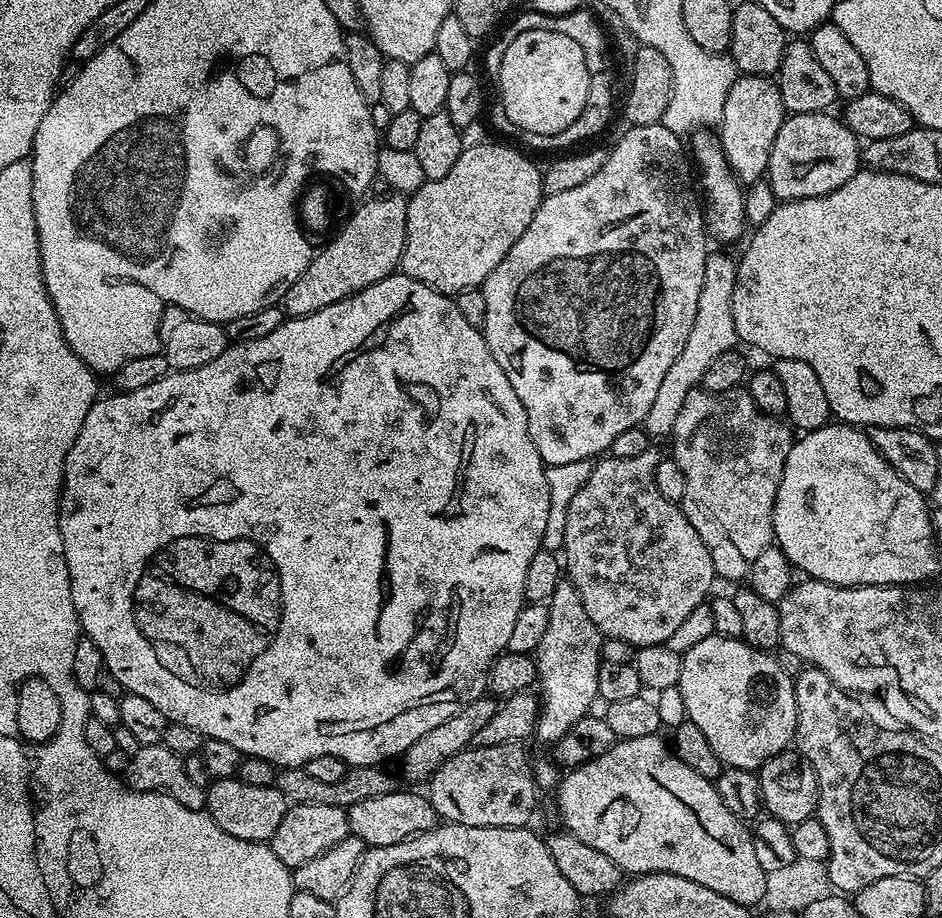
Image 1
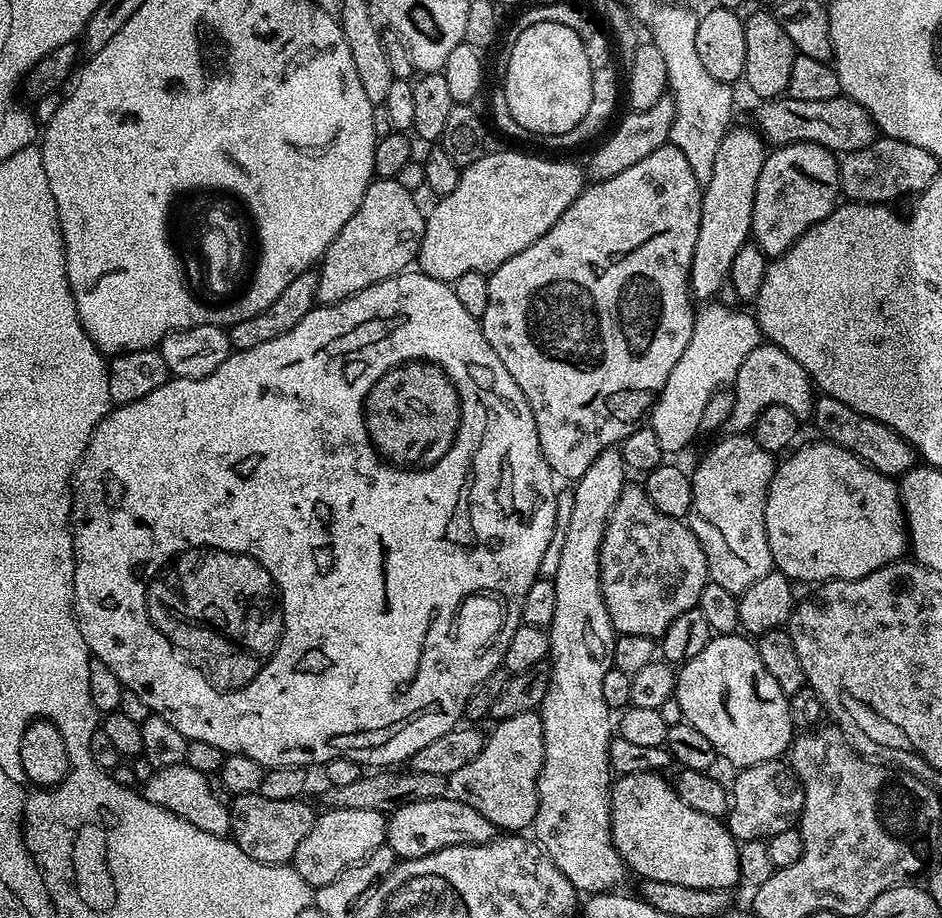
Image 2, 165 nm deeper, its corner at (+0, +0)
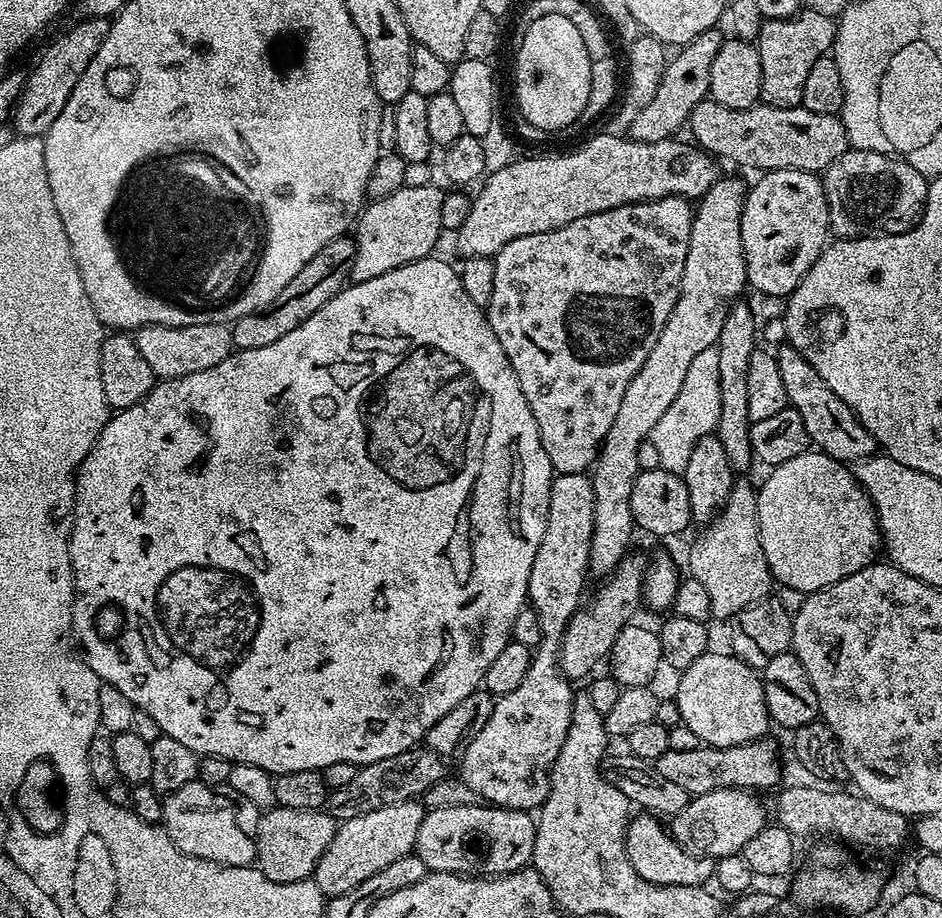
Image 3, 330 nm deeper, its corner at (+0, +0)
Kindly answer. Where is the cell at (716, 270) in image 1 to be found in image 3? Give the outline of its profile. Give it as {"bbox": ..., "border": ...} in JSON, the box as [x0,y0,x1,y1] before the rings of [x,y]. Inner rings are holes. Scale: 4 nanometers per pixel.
{"bbox":[650,348,722,474],"border":[[[706,348],[702,354],[697,354],[690,362],[690,370],[686,370],[686,379],[682,381],[682,390],[678,390],[678,398],[670,402],[670,407],[666,414],[662,414],[662,419],[654,426],[650,439],[658,449],[658,462],[660,467],[667,472],[682,474],[686,470],[686,462],[690,459],[690,454],[694,446],[704,436],[710,436],[715,433],[718,426],[718,413],[722,410],[722,393],[718,390],[718,354],[715,348]]]}

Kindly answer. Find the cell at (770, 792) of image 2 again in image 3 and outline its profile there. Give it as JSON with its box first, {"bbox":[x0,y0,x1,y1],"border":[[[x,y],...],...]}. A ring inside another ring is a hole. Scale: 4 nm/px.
{"bbox":[670,788,770,862],"border":[[[723,788],[722,790],[710,790],[701,796],[692,796],[688,801],[686,810],[678,810],[678,814],[671,817],[670,831],[674,842],[686,850],[691,856],[707,856],[715,862],[724,856],[734,856],[743,853],[746,842],[758,834],[769,823],[770,816],[764,813],[764,804],[759,800],[755,791],[746,788]]]}

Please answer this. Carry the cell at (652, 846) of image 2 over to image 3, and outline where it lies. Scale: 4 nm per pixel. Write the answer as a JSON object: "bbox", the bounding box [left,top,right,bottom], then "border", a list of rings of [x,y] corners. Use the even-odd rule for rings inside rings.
{"bbox":[624,814,714,886],"border":[[[636,814],[628,821],[628,832],[624,835],[626,854],[646,882],[665,884],[666,886],[694,886],[707,885],[714,876],[714,864],[707,856],[691,856],[674,842],[671,831],[664,828],[659,819],[652,814]],[[640,815],[640,816],[636,816]],[[660,823],[660,824],[659,824]],[[708,880],[708,881],[707,881]]]}

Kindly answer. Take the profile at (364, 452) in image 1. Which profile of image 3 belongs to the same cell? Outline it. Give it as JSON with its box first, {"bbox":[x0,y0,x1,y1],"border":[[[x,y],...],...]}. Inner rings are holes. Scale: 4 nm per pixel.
{"bbox":[68,258,554,774],"border":[[[429,258],[429,259],[427,259],[427,260],[415,260],[415,261],[414,261],[414,262],[410,262],[410,263],[409,263],[409,264],[407,264],[407,265],[406,265],[406,266],[402,266],[402,267],[401,267],[401,268],[399,268],[399,269],[398,269],[398,270],[390,270],[390,271],[389,271],[389,272],[387,272],[387,273],[386,273],[386,274],[378,274],[378,278],[370,278],[370,282],[352,282],[352,283],[349,283],[349,284],[348,284],[348,285],[347,285],[347,286],[345,286],[345,288],[343,288],[343,290],[341,290],[341,292],[339,292],[339,293],[338,293],[338,295],[336,295],[336,296],[335,296],[335,297],[334,297],[334,298],[330,298],[330,302],[326,302],[326,306],[322,306],[322,310],[318,310],[318,311],[317,311],[317,312],[315,312],[315,313],[314,313],[314,314],[310,314],[310,318],[306,318],[306,322],[302,322],[302,326],[294,326],[294,330],[290,330],[290,334],[286,334],[286,335],[285,335],[285,336],[284,336],[284,337],[282,337],[282,338],[278,338],[278,342],[270,342],[270,346],[258,346],[258,350],[236,350],[236,351],[233,351],[233,353],[232,353],[232,355],[230,355],[230,356],[228,356],[228,357],[227,357],[227,358],[225,358],[225,360],[223,360],[223,361],[222,361],[222,362],[218,362],[218,366],[210,366],[210,370],[202,370],[202,371],[201,371],[201,372],[199,372],[199,373],[198,373],[198,374],[186,374],[186,375],[185,375],[185,376],[183,376],[183,377],[182,377],[182,378],[174,378],[174,379],[173,379],[173,380],[160,380],[160,381],[159,381],[159,382],[157,382],[157,384],[155,384],[155,385],[154,385],[154,386],[153,386],[153,388],[152,388],[152,389],[151,389],[151,390],[150,390],[150,394],[146,394],[146,398],[142,398],[142,402],[134,402],[134,406],[130,406],[130,407],[129,407],[129,408],[122,408],[122,409],[119,409],[119,411],[117,411],[117,412],[116,412],[116,413],[115,413],[115,414],[112,414],[112,415],[109,415],[109,418],[108,418],[108,421],[107,421],[107,422],[106,422],[106,426],[105,426],[105,427],[104,427],[104,428],[103,428],[103,430],[102,430],[102,431],[101,431],[101,432],[100,432],[100,433],[99,433],[99,434],[98,434],[98,438],[97,438],[97,439],[96,439],[96,441],[95,441],[95,442],[94,442],[94,446],[93,446],[93,447],[92,447],[92,449],[91,449],[91,450],[90,450],[90,454],[86,454],[86,458],[85,458],[85,459],[84,459],[84,460],[83,460],[83,462],[82,462],[82,463],[81,463],[81,464],[80,464],[80,469],[79,469],[79,470],[78,470],[78,471],[77,471],[77,472],[76,472],[76,499],[75,499],[75,501],[74,501],[74,503],[73,503],[73,506],[72,506],[72,518],[71,518],[71,522],[72,522],[72,534],[71,534],[71,536],[69,536],[69,538],[68,538],[68,549],[69,549],[69,550],[70,550],[70,558],[71,558],[71,559],[72,559],[72,578],[73,578],[73,581],[74,581],[74,583],[75,583],[75,585],[76,585],[76,591],[77,591],[77,593],[78,593],[78,595],[77,595],[77,596],[76,596],[76,597],[75,597],[75,599],[73,599],[73,601],[72,601],[72,634],[73,634],[73,637],[74,637],[74,640],[75,640],[75,643],[76,643],[76,644],[77,644],[77,645],[78,645],[78,648],[79,648],[79,651],[80,651],[80,652],[81,652],[81,653],[82,653],[82,658],[83,658],[83,659],[84,659],[84,661],[85,661],[85,662],[86,662],[86,663],[88,663],[88,665],[89,665],[89,666],[90,666],[90,670],[94,670],[94,674],[95,674],[95,675],[96,675],[96,677],[97,677],[97,678],[99,678],[99,680],[101,680],[101,682],[103,682],[103,683],[106,683],[106,684],[109,684],[109,685],[110,685],[110,686],[114,686],[114,690],[122,690],[122,694],[126,694],[126,698],[130,698],[130,702],[131,702],[131,703],[132,703],[132,705],[133,705],[133,706],[135,706],[135,707],[136,707],[136,709],[137,709],[137,710],[139,710],[139,711],[142,711],[142,712],[145,712],[145,713],[146,713],[146,714],[150,714],[150,718],[154,718],[154,722],[158,722],[158,726],[159,726],[159,727],[160,727],[160,730],[161,730],[161,733],[163,733],[163,735],[166,735],[166,736],[169,736],[169,737],[170,737],[170,738],[174,738],[174,739],[175,739],[175,740],[177,740],[177,741],[178,741],[178,742],[183,742],[183,743],[184,743],[184,744],[185,744],[185,745],[186,745],[186,746],[190,746],[190,750],[194,750],[194,751],[195,751],[195,752],[196,752],[196,755],[197,755],[197,756],[199,756],[199,757],[202,757],[202,756],[217,756],[217,757],[218,757],[218,758],[226,758],[226,759],[227,759],[227,760],[230,760],[230,761],[232,761],[232,763],[233,763],[233,764],[253,764],[253,765],[254,765],[254,766],[262,766],[262,770],[266,770],[266,771],[267,771],[267,772],[271,772],[271,773],[273,773],[273,774],[279,774],[279,773],[282,773],[282,772],[293,772],[293,771],[294,771],[294,770],[323,770],[323,768],[325,768],[325,767],[326,767],[326,766],[331,766],[331,765],[332,765],[332,764],[333,764],[333,763],[334,763],[334,762],[350,762],[350,763],[351,763],[351,764],[355,764],[355,765],[357,765],[357,766],[359,766],[359,765],[362,765],[362,764],[369,764],[369,763],[370,763],[370,762],[378,762],[378,761],[379,761],[379,760],[381,760],[381,759],[382,759],[382,758],[390,758],[390,757],[391,757],[391,756],[393,756],[393,755],[394,755],[394,754],[402,754],[402,753],[403,753],[403,752],[407,752],[407,751],[409,751],[409,750],[411,750],[411,749],[413,749],[413,748],[415,748],[415,747],[417,747],[417,745],[419,745],[419,744],[420,744],[420,743],[421,743],[421,741],[423,741],[423,740],[424,740],[424,739],[425,739],[425,737],[427,737],[427,734],[428,734],[428,731],[429,731],[429,730],[430,730],[430,726],[434,726],[434,722],[438,722],[438,718],[442,718],[442,714],[450,714],[450,710],[454,710],[454,706],[458,706],[458,702],[462,702],[462,698],[466,698],[466,694],[470,694],[470,693],[471,693],[471,692],[474,692],[474,691],[477,691],[477,689],[479,689],[479,688],[480,688],[480,687],[481,687],[481,685],[483,685],[483,683],[484,683],[484,675],[485,675],[485,674],[486,674],[486,670],[490,670],[490,662],[494,662],[494,657],[496,657],[496,655],[498,655],[498,653],[499,653],[499,652],[500,652],[500,651],[501,651],[501,650],[502,650],[502,646],[506,646],[506,645],[507,645],[507,644],[508,644],[508,642],[509,642],[509,640],[511,640],[511,639],[512,639],[512,627],[513,627],[513,626],[514,626],[514,618],[518,618],[518,614],[519,614],[519,613],[520,613],[520,611],[521,611],[521,610],[523,610],[523,608],[525,608],[525,607],[526,607],[526,601],[527,601],[527,600],[528,600],[528,583],[529,583],[529,582],[530,582],[530,566],[534,566],[534,554],[538,554],[538,542],[542,542],[542,534],[546,534],[546,514],[547,514],[547,513],[548,513],[548,511],[549,511],[549,510],[550,510],[550,486],[551,486],[551,485],[552,485],[552,477],[553,477],[553,475],[554,475],[554,473],[553,473],[553,471],[552,471],[552,463],[551,463],[551,462],[550,462],[550,458],[549,458],[549,457],[548,457],[548,455],[547,455],[547,454],[546,454],[546,450],[542,450],[542,438],[541,438],[541,437],[540,437],[540,435],[539,435],[539,434],[538,434],[538,422],[534,422],[534,414],[533,414],[533,413],[532,413],[532,411],[531,411],[531,410],[530,410],[530,406],[529,406],[529,405],[528,405],[528,403],[527,403],[527,402],[526,402],[526,394],[522,394],[522,386],[518,386],[518,378],[517,378],[517,377],[516,377],[516,375],[515,375],[515,374],[514,374],[514,366],[510,366],[510,358],[506,358],[506,350],[502,350],[502,342],[498,342],[498,334],[494,334],[494,330],[493,330],[493,329],[492,329],[492,327],[491,327],[491,326],[490,326],[490,322],[489,322],[489,321],[488,321],[488,318],[487,318],[487,315],[486,315],[486,312],[485,312],[485,309],[482,309],[482,308],[479,308],[479,307],[478,307],[478,306],[474,306],[474,302],[470,302],[470,298],[469,298],[469,296],[467,296],[467,295],[466,295],[466,290],[462,290],[462,282],[461,282],[461,281],[460,281],[460,274],[459,274],[459,271],[457,271],[457,269],[456,269],[456,268],[455,268],[455,267],[453,267],[453,265],[452,265],[452,268],[451,268],[451,266],[450,266],[450,265],[448,265],[448,264],[447,264],[447,262],[446,262],[446,261],[444,261],[444,260],[436,260],[436,259],[437,259],[437,258]]]}

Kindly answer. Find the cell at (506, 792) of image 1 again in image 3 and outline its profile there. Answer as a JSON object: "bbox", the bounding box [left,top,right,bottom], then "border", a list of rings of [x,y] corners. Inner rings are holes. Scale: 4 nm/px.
{"bbox":[458,472,594,810],"border":[[[562,472],[553,475],[552,485],[550,486],[550,510],[546,514],[546,534],[542,534],[542,542],[538,542],[538,554],[534,554],[534,566],[530,566],[530,582],[528,583],[528,600],[530,601],[530,607],[538,614],[538,626],[542,630],[542,638],[540,644],[534,650],[530,670],[526,670],[526,678],[522,678],[521,684],[516,689],[510,690],[510,694],[497,699],[494,714],[490,714],[490,722],[486,722],[486,726],[482,726],[482,730],[478,730],[476,737],[470,743],[464,745],[462,755],[459,757],[459,760],[461,759],[460,769],[458,769],[460,779],[466,782],[466,786],[470,786],[470,790],[474,790],[474,794],[480,796],[481,801],[497,808],[536,810],[539,809],[548,796],[548,775],[552,773],[552,767],[558,758],[558,750],[562,750],[562,742],[566,742],[566,730],[570,730],[570,714],[572,713],[572,701],[574,699],[573,685],[560,673],[560,639],[566,630],[569,618],[576,613],[577,608],[581,607],[582,599],[580,600],[580,595],[584,592],[584,583],[590,580],[588,563],[590,562],[590,538],[593,534],[594,490],[592,489],[591,479],[584,472]]]}

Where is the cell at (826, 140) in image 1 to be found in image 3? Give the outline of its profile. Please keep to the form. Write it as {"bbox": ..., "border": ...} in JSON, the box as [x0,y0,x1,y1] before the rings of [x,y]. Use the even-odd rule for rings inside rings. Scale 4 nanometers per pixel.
{"bbox":[742,170,830,298],"border":[[[774,170],[765,172],[759,177],[761,180],[756,185],[747,189],[744,197],[744,209],[742,210],[742,250],[744,251],[744,261],[746,262],[746,274],[748,284],[756,287],[764,296],[781,296],[787,298],[792,295],[794,289],[802,282],[802,278],[814,266],[814,262],[824,253],[824,249],[830,240],[830,229],[828,227],[828,199],[824,193],[824,181],[815,172],[806,170]]]}

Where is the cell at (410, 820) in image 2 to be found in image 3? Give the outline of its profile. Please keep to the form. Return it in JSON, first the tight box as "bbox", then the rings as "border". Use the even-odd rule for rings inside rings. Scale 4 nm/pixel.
{"bbox":[415,803,536,878],"border":[[[487,803],[471,804],[470,806],[446,806],[446,810],[427,810],[422,818],[422,826],[418,826],[418,838],[416,839],[415,854],[426,862],[429,872],[453,872],[459,876],[475,876],[477,878],[487,878],[489,876],[505,876],[511,872],[517,872],[520,868],[531,865],[532,851],[536,841],[536,820],[527,811],[518,808],[497,808],[489,806]]]}

